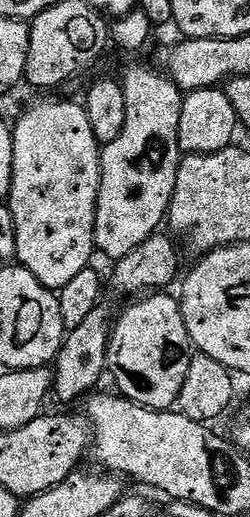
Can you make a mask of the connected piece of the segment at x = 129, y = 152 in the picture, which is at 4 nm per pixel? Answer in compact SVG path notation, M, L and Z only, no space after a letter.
M136 65L122 77L126 95L126 123L122 135L114 143L103 146L100 154L100 190L94 219L94 239L97 250L111 259L119 259L134 251L139 244L150 239L152 234L165 224L168 204L174 195L176 176L182 150L178 139L178 123L182 115L184 97L182 91L167 72L151 69L148 65Z

